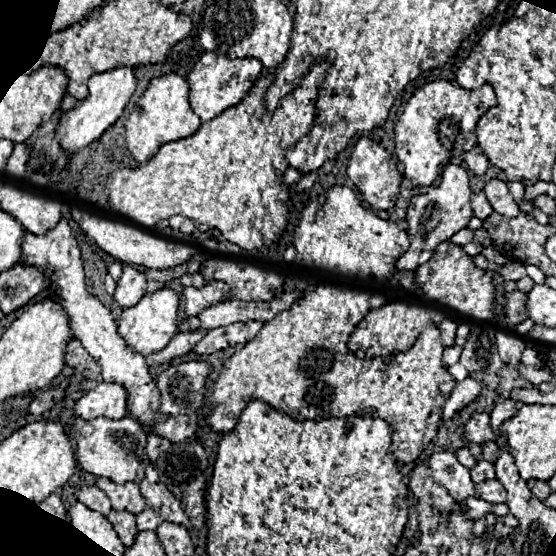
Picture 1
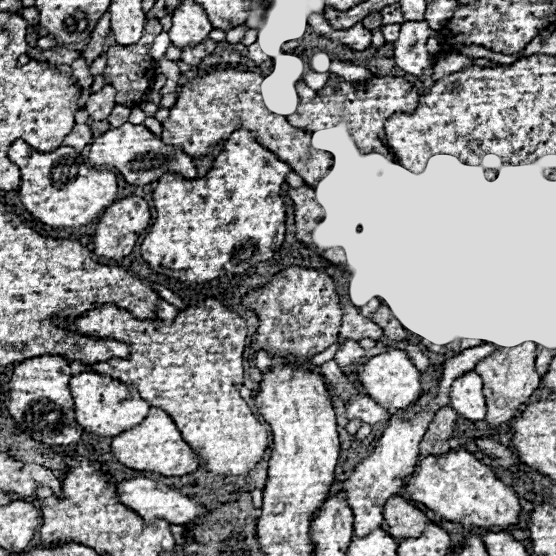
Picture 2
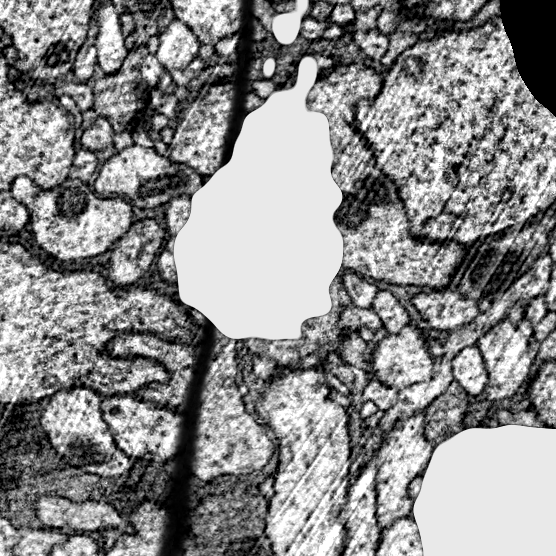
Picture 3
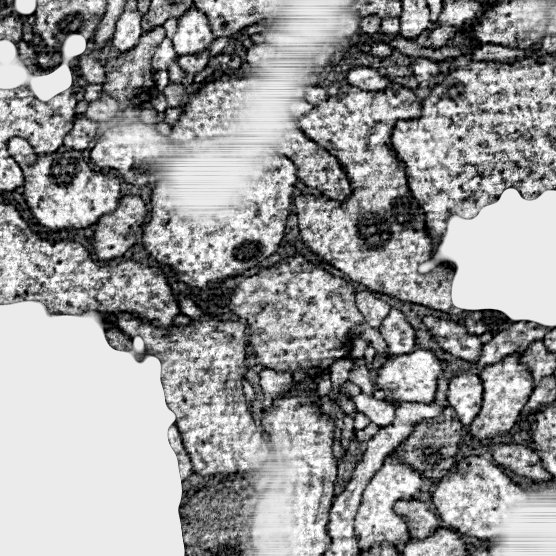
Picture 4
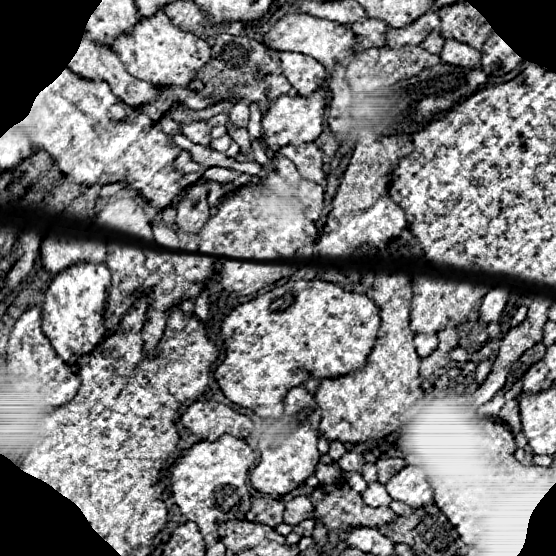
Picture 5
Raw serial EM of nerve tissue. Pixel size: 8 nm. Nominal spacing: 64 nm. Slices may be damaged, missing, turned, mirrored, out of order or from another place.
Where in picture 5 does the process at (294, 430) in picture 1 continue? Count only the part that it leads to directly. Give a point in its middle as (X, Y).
(515, 198)

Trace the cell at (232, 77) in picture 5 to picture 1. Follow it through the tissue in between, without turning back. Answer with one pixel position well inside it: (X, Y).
(76, 358)

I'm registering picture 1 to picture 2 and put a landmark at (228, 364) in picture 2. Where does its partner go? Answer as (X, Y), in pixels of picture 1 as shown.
(212, 212)

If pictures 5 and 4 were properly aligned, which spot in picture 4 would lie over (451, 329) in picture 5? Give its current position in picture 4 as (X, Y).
(330, 100)

